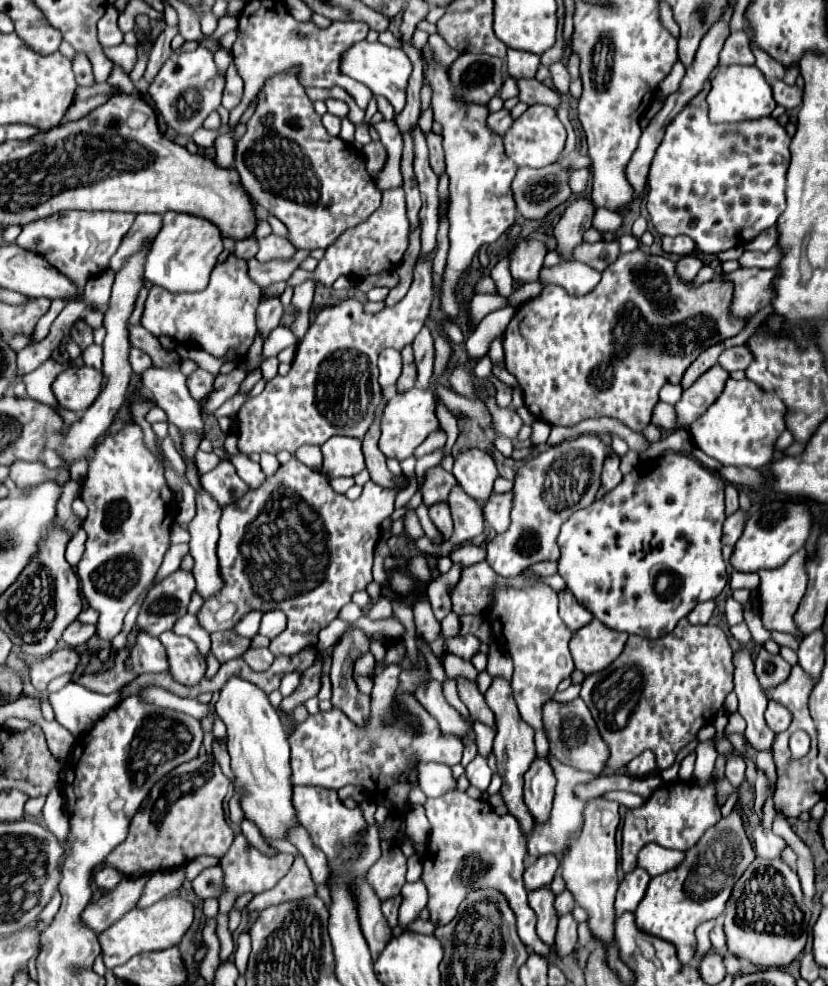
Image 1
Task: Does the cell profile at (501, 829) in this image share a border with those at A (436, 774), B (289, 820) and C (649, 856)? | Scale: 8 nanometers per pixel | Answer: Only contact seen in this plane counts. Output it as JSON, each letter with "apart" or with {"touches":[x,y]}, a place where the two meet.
{"A":{"touches":[442,794]},"B":"apart","C":"apart"}

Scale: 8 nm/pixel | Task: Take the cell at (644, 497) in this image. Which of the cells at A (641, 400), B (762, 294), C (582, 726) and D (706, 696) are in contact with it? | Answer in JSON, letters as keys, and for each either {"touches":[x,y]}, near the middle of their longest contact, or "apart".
{"A":"apart","B":"apart","C":"apart","D":{"touches":[657,638]}}

